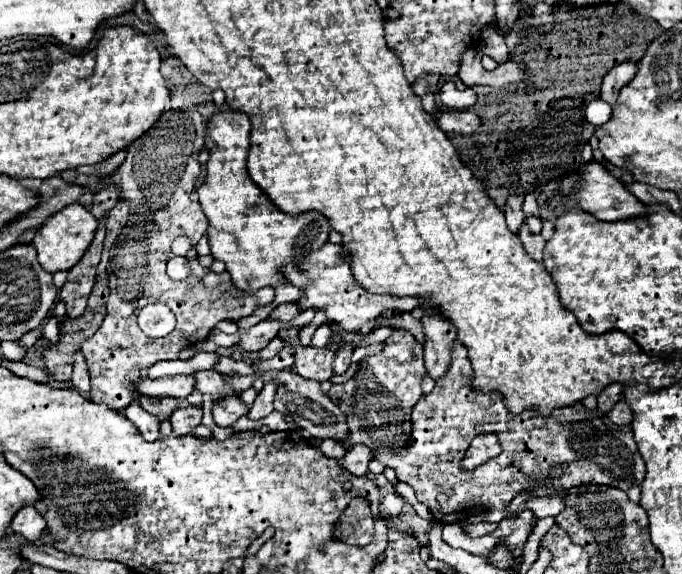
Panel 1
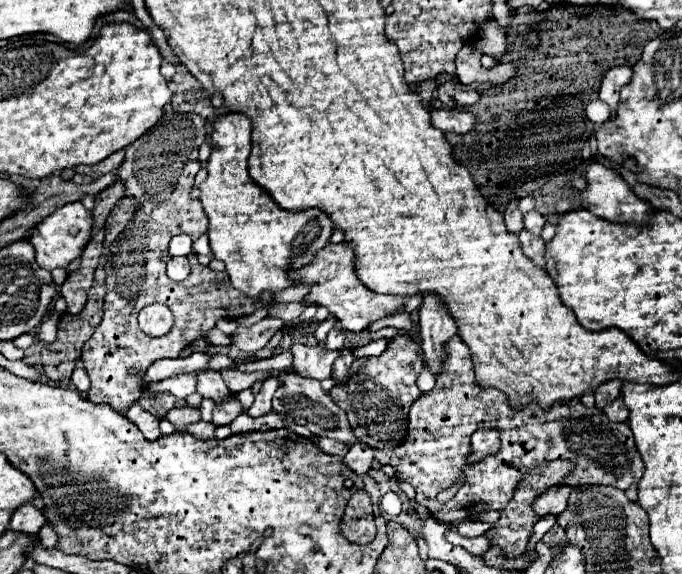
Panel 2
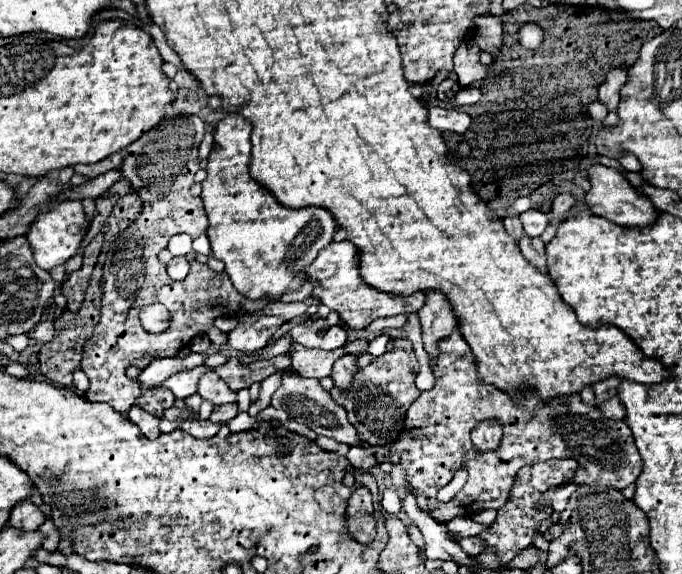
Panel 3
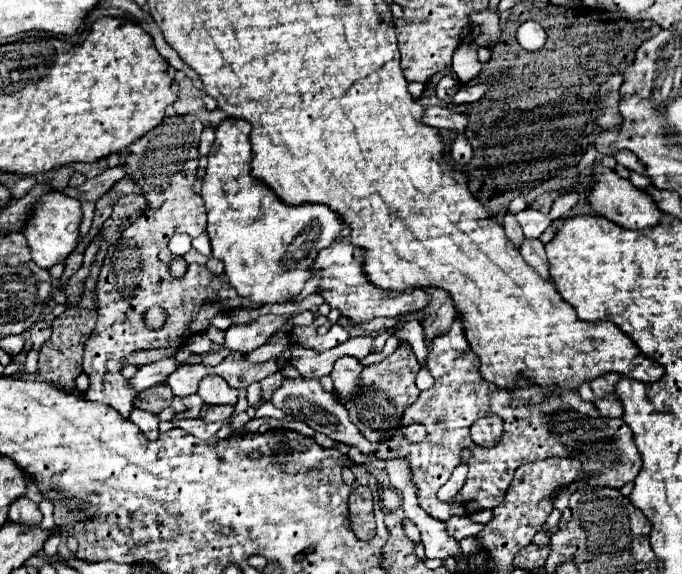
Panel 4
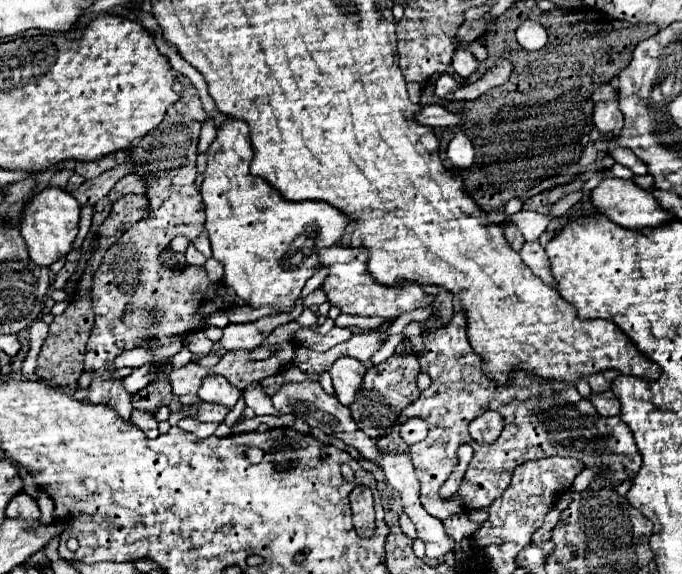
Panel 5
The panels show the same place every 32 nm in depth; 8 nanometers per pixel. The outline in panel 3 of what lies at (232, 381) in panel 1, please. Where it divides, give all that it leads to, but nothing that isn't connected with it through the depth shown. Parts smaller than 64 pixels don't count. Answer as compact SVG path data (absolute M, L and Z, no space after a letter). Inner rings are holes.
M228 358L228 362L220 368L216 368L214 372L218 372L218 376L234 390L242 390L242 388L250 388L254 382L262 382L264 378L268 378L270 374L276 372L276 368L268 366L262 370L248 370L238 358Z

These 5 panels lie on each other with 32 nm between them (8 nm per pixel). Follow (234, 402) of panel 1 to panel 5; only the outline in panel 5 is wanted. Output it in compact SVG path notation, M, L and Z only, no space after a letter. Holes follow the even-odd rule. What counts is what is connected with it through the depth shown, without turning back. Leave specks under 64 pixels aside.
M200 404L198 406L198 420L200 422L224 422L224 418L226 418L226 414L230 412L230 408L224 408L224 406L220 406L220 404Z

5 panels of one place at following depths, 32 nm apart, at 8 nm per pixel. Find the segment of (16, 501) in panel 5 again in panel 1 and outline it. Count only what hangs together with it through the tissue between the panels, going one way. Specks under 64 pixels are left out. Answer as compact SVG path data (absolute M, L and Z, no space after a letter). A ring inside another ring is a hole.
M28 506L18 512L10 524L10 530L24 536L28 542L38 542L46 530L46 520L36 512L34 506Z

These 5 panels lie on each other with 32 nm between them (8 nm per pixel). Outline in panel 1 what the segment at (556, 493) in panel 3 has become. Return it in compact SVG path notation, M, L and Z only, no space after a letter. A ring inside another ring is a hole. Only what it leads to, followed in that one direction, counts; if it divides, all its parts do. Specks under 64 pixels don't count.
M566 492L545 497L534 497L527 501L525 508L531 510L538 519L556 517L564 509L563 499Z

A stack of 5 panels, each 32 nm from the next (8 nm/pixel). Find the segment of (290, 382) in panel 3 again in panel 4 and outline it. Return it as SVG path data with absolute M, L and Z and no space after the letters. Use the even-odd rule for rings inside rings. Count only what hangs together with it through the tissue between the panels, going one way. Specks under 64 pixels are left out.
M284 378L282 386L274 392L272 400L270 400L276 408L284 410L288 416L292 416L294 420L300 420L300 422L306 422L312 430L320 432L320 434L326 434L328 438L336 440L336 442L344 442L348 446L356 446L360 448L364 454L372 456L370 452L370 442L358 432L358 428L348 420L348 410L330 394L330 392L324 392L320 382L316 378L296 378L296 380L290 380L290 378Z

